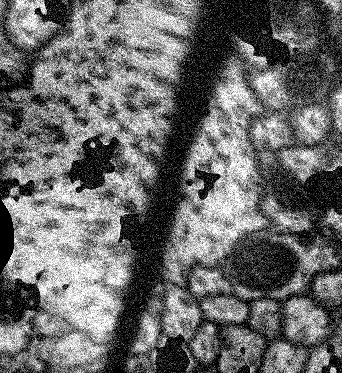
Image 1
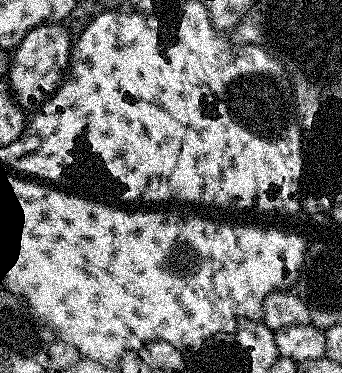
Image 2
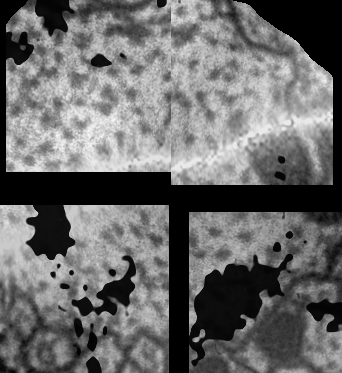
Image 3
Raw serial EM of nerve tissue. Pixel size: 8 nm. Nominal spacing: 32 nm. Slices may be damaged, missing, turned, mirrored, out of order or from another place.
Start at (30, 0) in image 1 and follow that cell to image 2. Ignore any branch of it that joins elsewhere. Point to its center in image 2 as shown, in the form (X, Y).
(40, 63)

